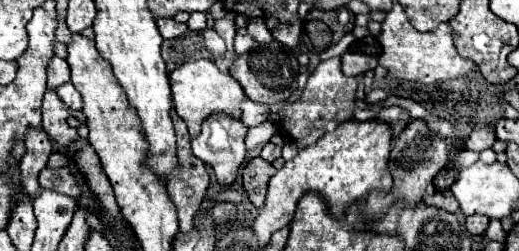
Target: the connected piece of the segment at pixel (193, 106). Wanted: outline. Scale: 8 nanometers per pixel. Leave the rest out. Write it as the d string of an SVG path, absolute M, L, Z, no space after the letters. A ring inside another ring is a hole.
M209 59L189 61L181 67L177 67L169 75L169 79L171 79L171 89L173 89L175 111L187 123L191 137L197 137L201 133L201 123L215 113L233 115L237 119L241 117L241 101L245 99L241 85L229 73L219 71L213 61L209 61Z

